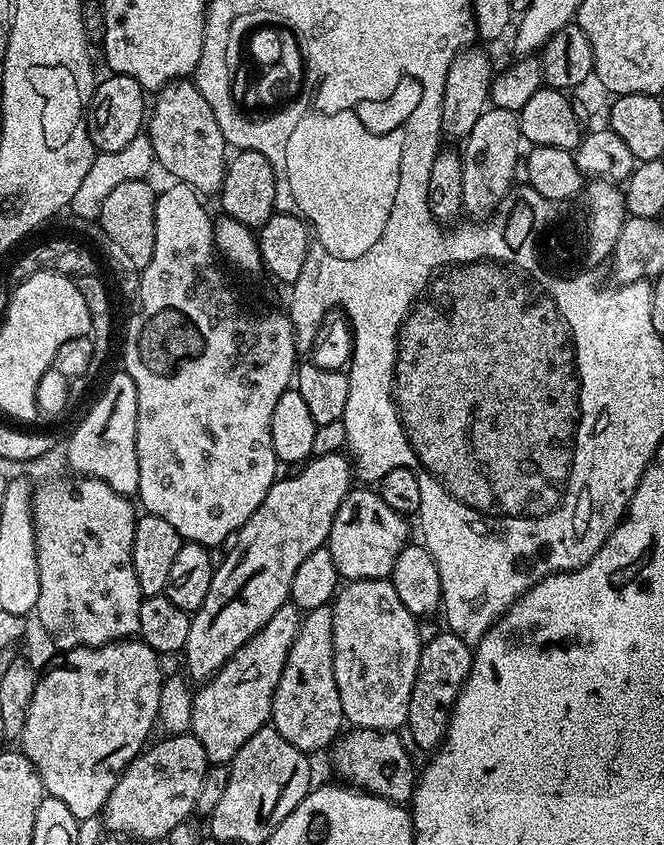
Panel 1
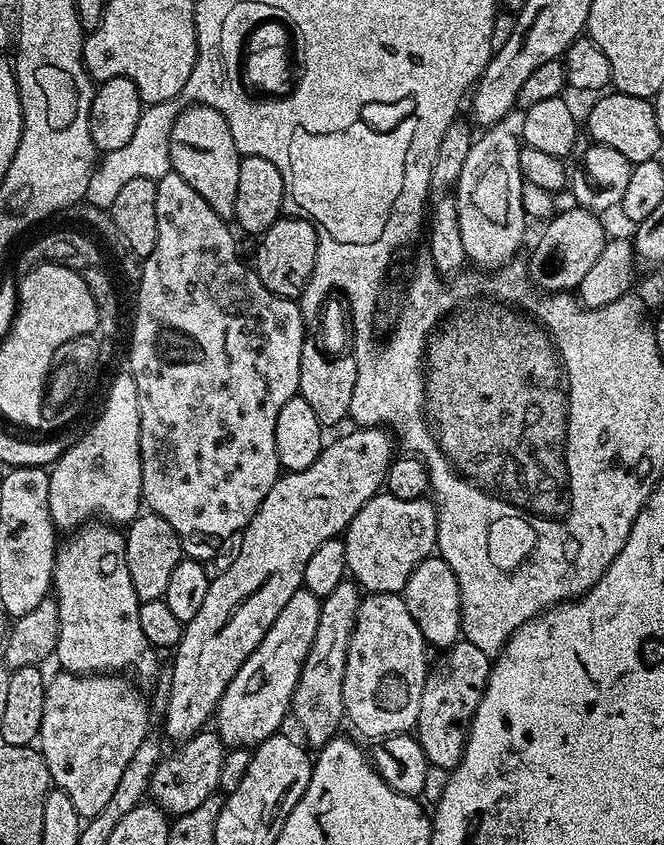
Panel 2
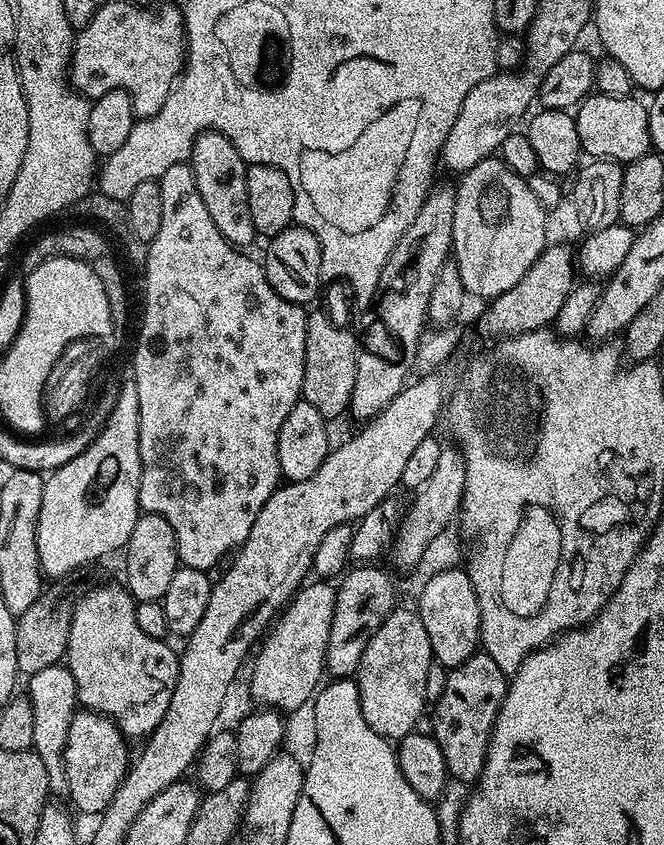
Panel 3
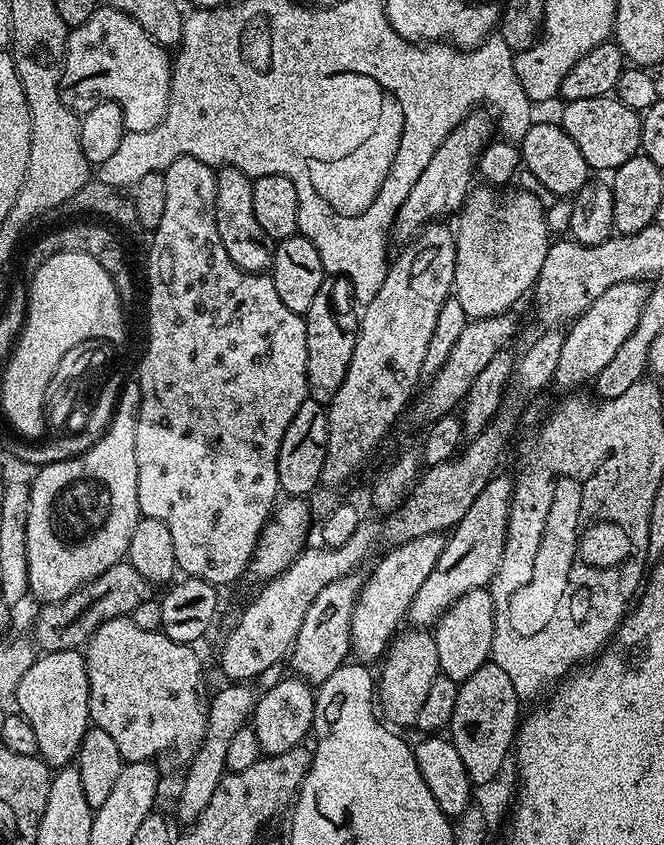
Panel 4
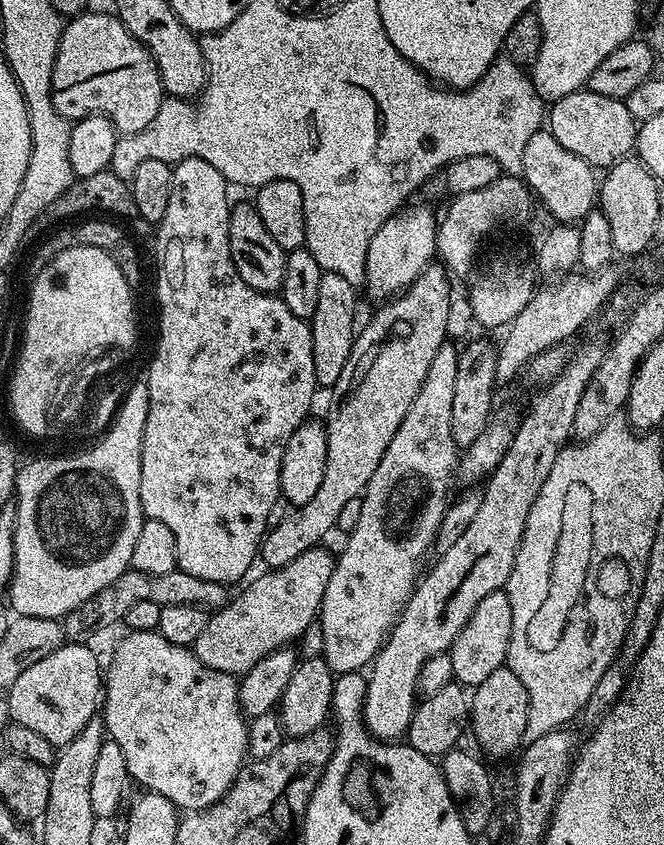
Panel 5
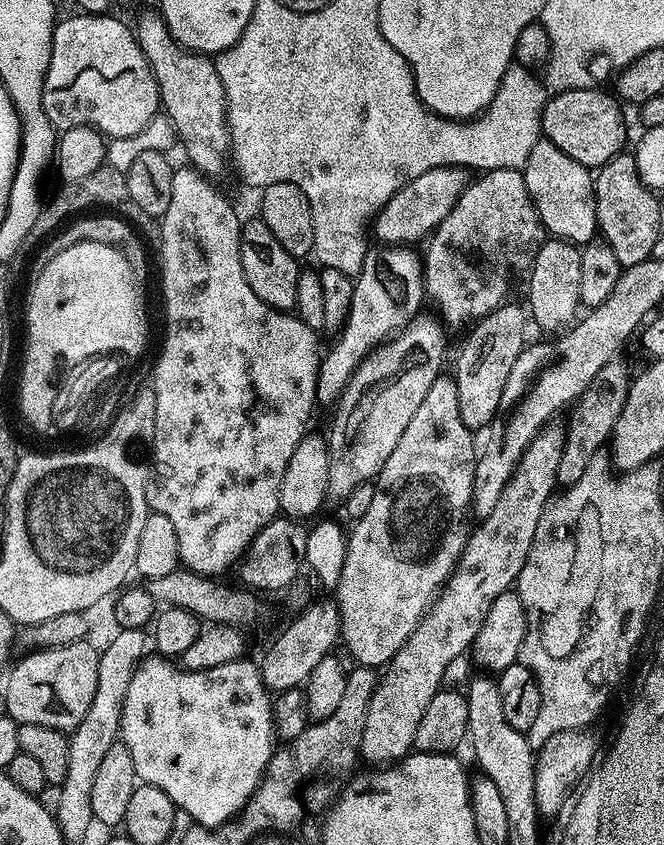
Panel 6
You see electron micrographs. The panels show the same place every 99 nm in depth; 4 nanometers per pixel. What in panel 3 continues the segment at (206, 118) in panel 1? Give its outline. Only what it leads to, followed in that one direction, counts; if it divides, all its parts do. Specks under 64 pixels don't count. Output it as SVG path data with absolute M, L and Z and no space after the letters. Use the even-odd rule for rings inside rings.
M209 130L197 136L190 163L198 194L202 194L202 202L210 213L210 218L214 218L214 226L218 226L218 230L222 230L222 238L226 238L236 248L247 249L247 244L258 240L258 233L254 218L250 218L250 198L246 198L246 174L249 165L245 164L242 154L234 150L230 138L226 138L223 132Z

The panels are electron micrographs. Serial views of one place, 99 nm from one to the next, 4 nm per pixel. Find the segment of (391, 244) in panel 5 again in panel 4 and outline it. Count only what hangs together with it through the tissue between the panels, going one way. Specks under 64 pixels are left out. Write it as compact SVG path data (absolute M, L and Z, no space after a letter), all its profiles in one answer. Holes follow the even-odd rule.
M473 110L469 112L461 124L434 150L434 158L430 158L426 170L418 177L418 182L410 186L410 194L406 194L406 202L398 210L395 220L390 229L391 235L400 239L400 242L407 242L413 236L419 234L420 229L428 224L439 221L441 218L451 217L459 213L464 206L464 200L468 197L473 187L473 178L477 175L477 164L484 148L490 143L494 136L494 120L484 110Z

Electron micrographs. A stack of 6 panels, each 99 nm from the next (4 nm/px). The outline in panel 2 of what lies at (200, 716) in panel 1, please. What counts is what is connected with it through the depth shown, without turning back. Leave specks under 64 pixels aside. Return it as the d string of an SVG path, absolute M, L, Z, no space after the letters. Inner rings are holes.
M301 586L294 598L282 606L282 614L278 614L274 626L266 630L266 638L262 638L250 658L242 662L238 674L230 678L230 686L226 686L214 713L214 730L225 746L255 746L281 731L280 723L289 715L292 695L298 686L300 667L306 662L306 654L320 625L321 603L321 597Z

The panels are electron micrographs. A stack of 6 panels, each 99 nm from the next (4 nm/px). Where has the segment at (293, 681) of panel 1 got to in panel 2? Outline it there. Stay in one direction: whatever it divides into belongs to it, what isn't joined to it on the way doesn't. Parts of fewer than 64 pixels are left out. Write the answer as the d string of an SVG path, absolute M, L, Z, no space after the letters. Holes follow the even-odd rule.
M345 578L334 594L323 597L320 605L320 625L314 634L314 642L306 654L306 662L300 667L298 686L292 695L291 719L296 719L304 736L316 750L331 742L337 735L340 723L345 723L342 682L346 674L346 650L350 646L350 634L358 614L362 592L351 579Z

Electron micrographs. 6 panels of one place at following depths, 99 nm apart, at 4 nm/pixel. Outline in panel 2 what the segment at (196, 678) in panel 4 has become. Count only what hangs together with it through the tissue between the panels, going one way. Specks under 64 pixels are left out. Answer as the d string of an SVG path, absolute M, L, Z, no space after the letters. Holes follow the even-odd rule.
M89 522L71 533L68 541L56 550L56 565L52 571L52 592L58 606L58 642L54 660L65 672L81 674L120 674L124 668L133 668L140 676L152 676L156 672L157 649L142 634L142 622L138 622L141 601L134 594L134 582L130 582L130 566L126 566L125 533L108 522Z

